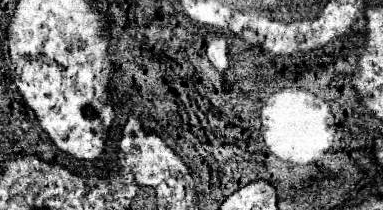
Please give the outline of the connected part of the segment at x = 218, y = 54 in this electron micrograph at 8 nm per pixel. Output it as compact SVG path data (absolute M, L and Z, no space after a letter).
M223 38L211 40L207 46L207 58L219 72L225 72L229 68L229 46L227 46L227 42Z

